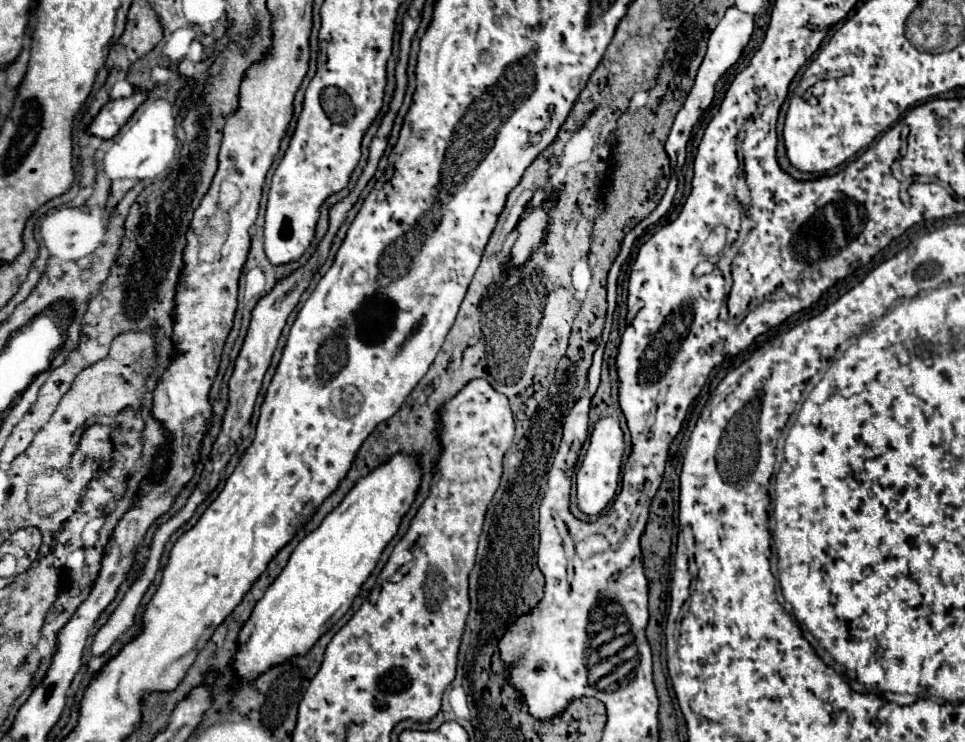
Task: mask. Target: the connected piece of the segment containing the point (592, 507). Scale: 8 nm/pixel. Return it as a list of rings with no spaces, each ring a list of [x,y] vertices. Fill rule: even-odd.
[[[604,417],[594,425],[594,431],[590,435],[590,447],[584,455],[584,461],[576,475],[576,497],[578,507],[586,515],[598,515],[608,501],[614,497],[620,477],[620,465],[624,455],[624,431],[620,427],[620,421],[616,417]]]

